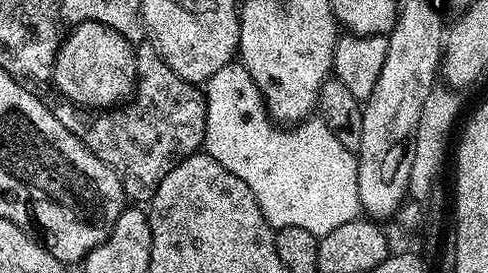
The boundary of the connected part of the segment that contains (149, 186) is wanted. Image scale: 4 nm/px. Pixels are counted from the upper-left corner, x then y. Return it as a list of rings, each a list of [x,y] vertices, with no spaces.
[[[150,50],[137,57],[137,87],[129,103],[122,106],[122,116],[114,116],[114,140],[106,140],[106,136],[110,136],[106,128],[102,128],[102,132],[94,132],[90,126],[82,129],[80,139],[92,151],[98,148],[95,154],[102,152],[99,158],[118,175],[122,190],[131,201],[149,202],[154,197],[156,186],[164,182],[164,174],[168,174],[168,170],[203,147],[205,126],[206,102],[203,89],[182,80],[166,65],[157,51]]]

